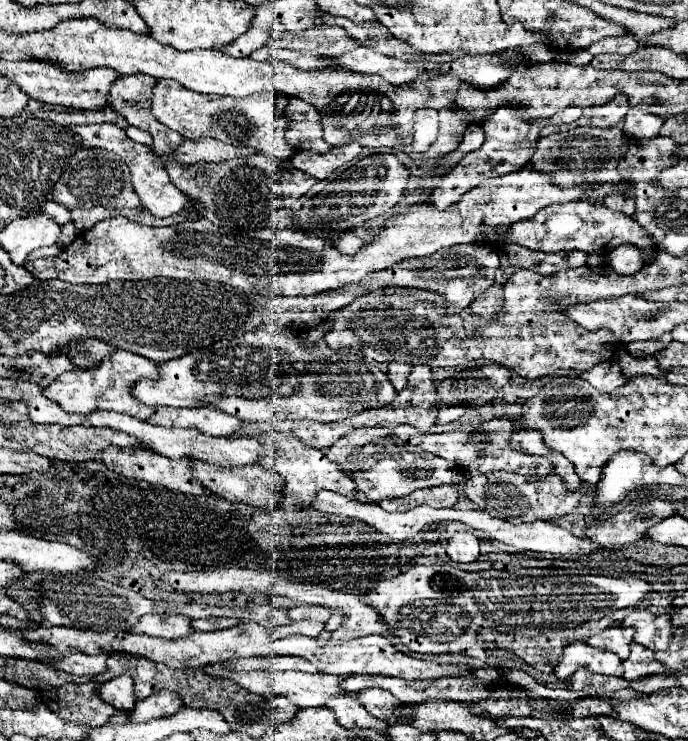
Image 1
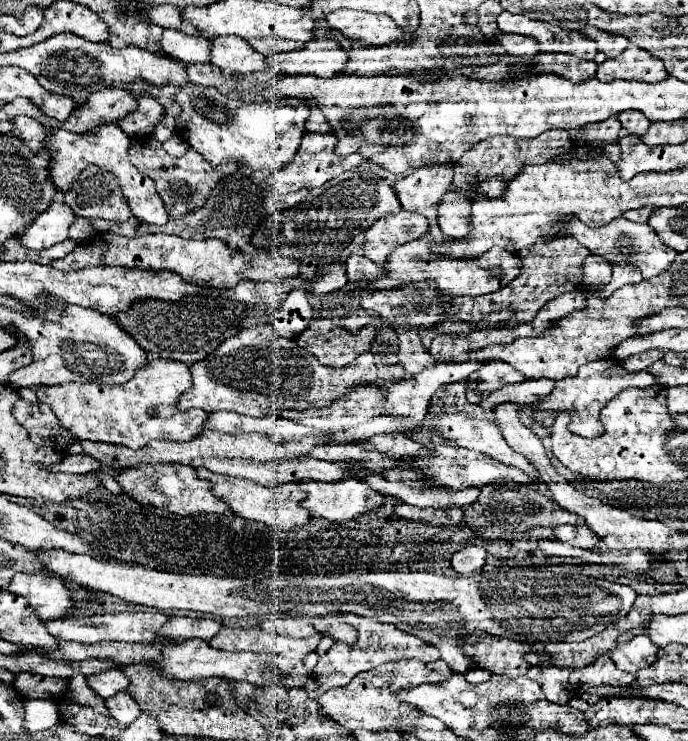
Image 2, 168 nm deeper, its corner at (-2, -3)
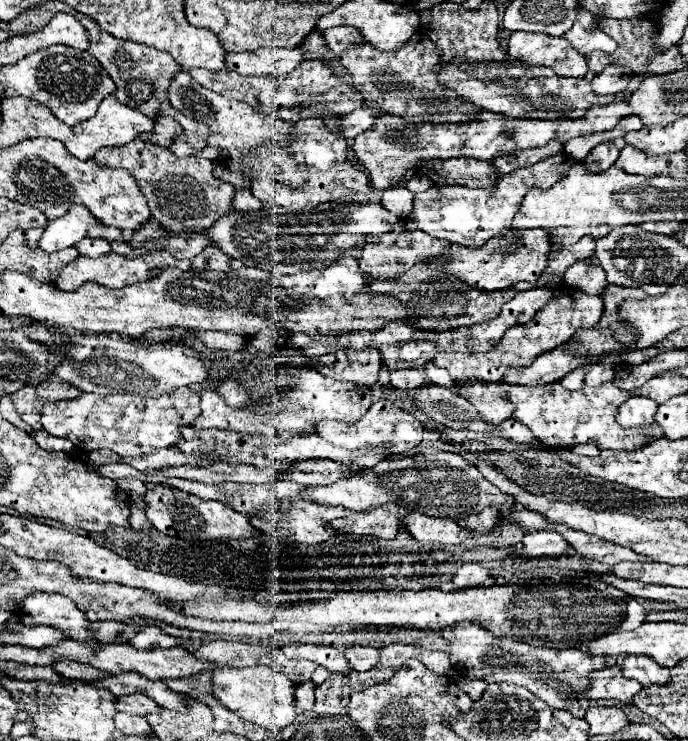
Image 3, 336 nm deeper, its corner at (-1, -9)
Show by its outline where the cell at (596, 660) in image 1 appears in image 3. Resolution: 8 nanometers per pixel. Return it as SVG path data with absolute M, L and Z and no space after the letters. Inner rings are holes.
M609 666L605 670L593 672L593 690L589 698L595 700L619 700L621 704L631 704L633 696L643 688L637 680L629 680L621 674L619 666Z

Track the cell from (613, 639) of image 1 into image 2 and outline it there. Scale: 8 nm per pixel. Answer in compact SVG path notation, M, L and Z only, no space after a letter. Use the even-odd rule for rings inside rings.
M634 636L622 644L618 644L614 650L608 652L610 660L624 672L636 672L642 666L648 666L656 660L658 646L650 642L646 636Z

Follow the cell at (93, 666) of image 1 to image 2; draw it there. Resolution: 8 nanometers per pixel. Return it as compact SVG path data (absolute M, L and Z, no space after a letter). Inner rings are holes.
M104 670L102 674L94 674L94 678L86 680L94 688L94 692L100 694L102 698L110 698L120 690L126 690L130 684L128 678L122 674L122 670Z

